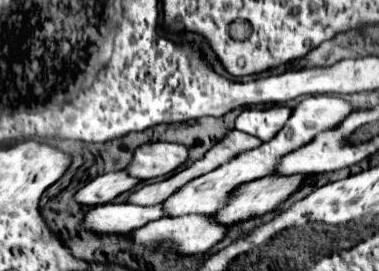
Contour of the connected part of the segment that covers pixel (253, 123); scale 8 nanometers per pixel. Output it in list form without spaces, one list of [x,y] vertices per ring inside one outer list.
[[[269,105],[269,107],[247,107],[237,117],[235,129],[255,135],[263,141],[271,141],[291,117],[291,107],[287,105]]]

